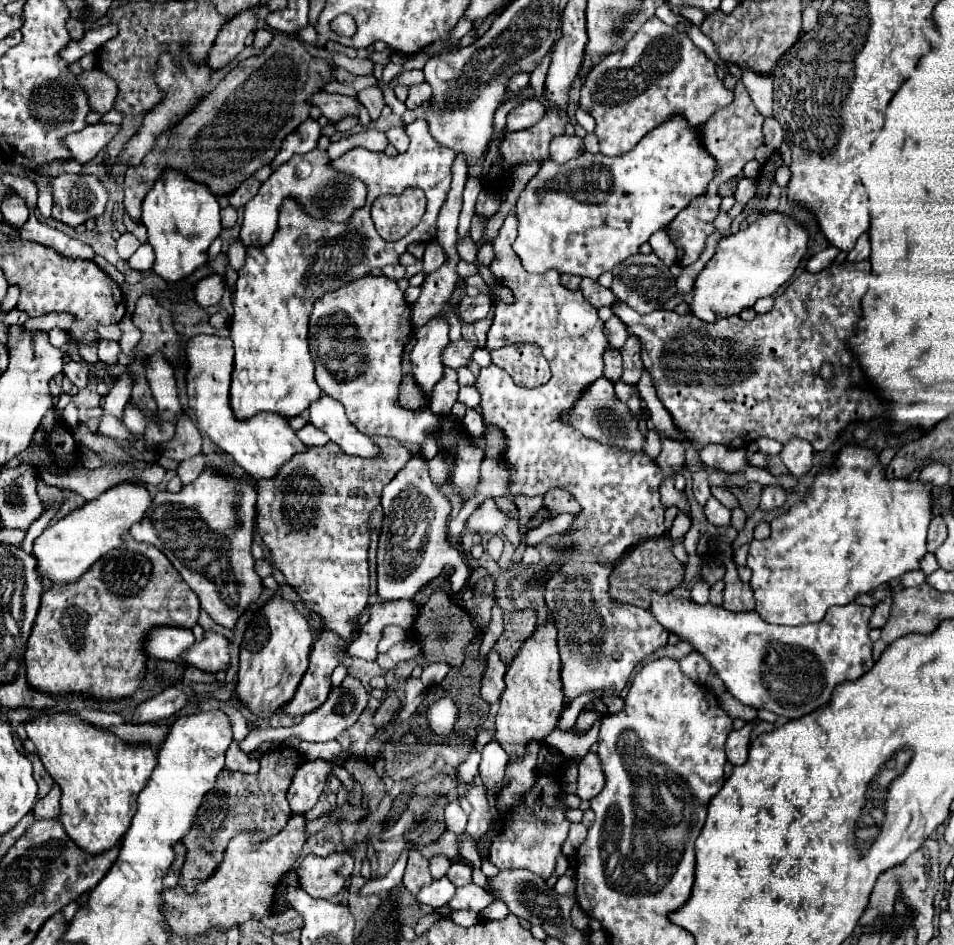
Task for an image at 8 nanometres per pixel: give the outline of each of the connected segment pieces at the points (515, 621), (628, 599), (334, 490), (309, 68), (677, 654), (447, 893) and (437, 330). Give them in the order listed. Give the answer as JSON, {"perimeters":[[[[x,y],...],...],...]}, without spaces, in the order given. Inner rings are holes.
{"perimeters":[[[[512,611],[504,615],[504,633],[498,637],[496,647],[502,661],[508,665],[518,653],[518,647],[528,639],[536,629],[536,613],[534,611]]],[[[654,537],[646,539],[634,549],[630,549],[614,567],[610,575],[610,597],[618,603],[636,605],[642,609],[650,609],[650,595],[652,591],[670,593],[672,589],[680,587],[684,581],[684,567],[672,555],[672,545],[668,537]]],[[[374,437],[382,449],[376,459],[346,455],[336,443],[324,447],[308,447],[286,463],[274,479],[258,481],[258,533],[272,553],[274,565],[286,575],[288,585],[300,595],[304,605],[320,615],[324,629],[334,631],[340,639],[350,641],[360,625],[358,617],[368,603],[368,517],[380,505],[380,491],[412,457],[392,437]]],[[[276,33],[272,43],[256,57],[250,57],[242,63],[238,63],[218,85],[214,91],[210,91],[196,107],[194,111],[182,119],[180,123],[174,125],[174,131],[166,131],[162,139],[154,145],[154,151],[142,159],[138,167],[128,167],[126,179],[124,179],[124,209],[126,215],[140,223],[140,209],[142,209],[142,199],[154,185],[154,181],[162,175],[166,169],[174,169],[194,183],[202,183],[214,193],[216,197],[220,195],[230,195],[234,193],[240,183],[244,183],[248,177],[252,177],[260,167],[272,163],[272,159],[278,155],[280,145],[288,133],[292,133],[302,121],[308,119],[308,109],[310,103],[308,99],[322,89],[324,83],[332,81],[332,67],[318,57],[312,57],[300,41],[296,41],[290,35]]],[[[680,641],[678,645],[666,645],[666,647],[662,647],[662,651],[656,651],[654,655],[650,655],[650,657],[646,657],[644,661],[642,661],[642,665],[646,665],[646,663],[650,663],[650,661],[654,661],[654,659],[658,659],[658,657],[672,657],[672,659],[682,659],[682,657],[686,657],[690,651],[692,651],[694,647],[692,647],[692,643],[688,643],[688,641]]],[[[442,877],[442,879],[432,881],[430,885],[422,887],[418,891],[418,895],[416,895],[416,901],[422,903],[422,905],[428,905],[428,907],[436,909],[436,907],[446,905],[454,897],[454,893],[456,893],[456,887],[446,877]]],[[[446,319],[428,321],[424,327],[420,327],[416,331],[416,337],[418,337],[418,343],[414,345],[414,349],[410,353],[412,375],[414,375],[414,381],[418,383],[418,387],[422,387],[422,391],[426,391],[426,403],[422,407],[428,407],[432,389],[444,375],[444,367],[440,363],[440,353],[450,343]]]]}

